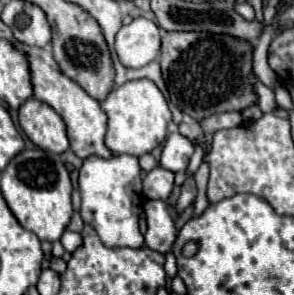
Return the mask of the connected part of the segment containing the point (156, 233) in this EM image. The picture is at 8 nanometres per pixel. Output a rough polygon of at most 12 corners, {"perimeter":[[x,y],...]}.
{"perimeter":[[166,202],[144,206],[150,250],[166,254],[176,240],[176,226]]}

